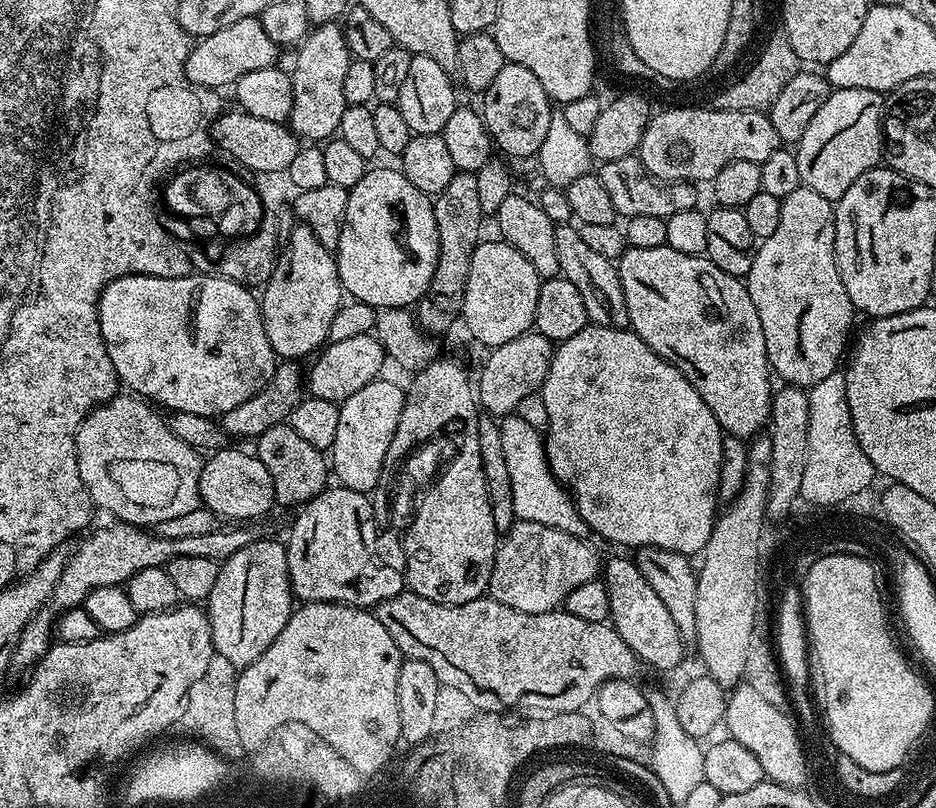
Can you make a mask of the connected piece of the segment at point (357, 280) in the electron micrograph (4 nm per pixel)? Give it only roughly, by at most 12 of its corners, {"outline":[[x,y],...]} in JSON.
{"outline":[[392,168],[350,189],[345,293],[415,305],[438,266],[433,201]]}

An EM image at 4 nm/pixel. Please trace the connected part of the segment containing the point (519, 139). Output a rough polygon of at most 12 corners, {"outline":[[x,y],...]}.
{"outline":[[505,62],[482,93],[505,157],[535,157],[554,115],[542,82]]}

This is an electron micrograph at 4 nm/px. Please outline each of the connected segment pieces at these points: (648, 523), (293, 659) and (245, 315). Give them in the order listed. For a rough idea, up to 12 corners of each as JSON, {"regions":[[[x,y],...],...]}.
{"regions":[[[628,328],[559,341],[544,453],[589,530],[703,553],[726,433]],[[304,602],[237,675],[245,750],[301,723],[357,768],[401,743],[371,611]],[[119,276],[100,333],[129,393],[222,418],[274,374],[225,276]]]}

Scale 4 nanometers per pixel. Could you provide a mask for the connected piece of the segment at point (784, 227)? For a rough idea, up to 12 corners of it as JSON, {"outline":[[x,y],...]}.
{"outline":[[801,186],[746,283],[768,367],[807,390],[854,309],[833,201]]}

